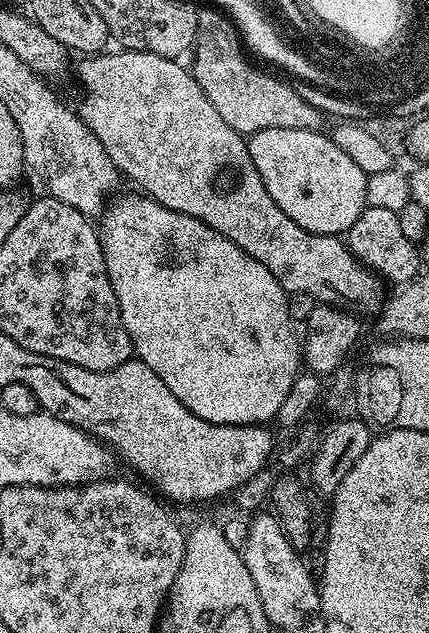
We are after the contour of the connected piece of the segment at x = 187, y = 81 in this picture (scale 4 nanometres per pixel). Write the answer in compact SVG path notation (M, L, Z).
M120 49L118 51L119 54L107 53L100 52L88 57L86 60L80 61L83 63L79 66L79 82L83 85L84 98L83 103L77 106L77 113L83 119L85 125L97 136L97 140L101 140L109 160L113 160L113 164L124 179L132 178L140 186L136 187L146 197L155 199L165 208L176 210L185 216L193 216L197 220L204 222L209 228L216 230L218 234L223 234L229 240L233 240L233 244L237 244L237 248L241 248L249 256L253 256L258 262L265 264L265 268L269 268L269 272L273 272L273 276L279 281L281 288L287 291L288 295L308 294L315 298L316 303L326 304L331 308L346 307L350 313L356 316L364 316L363 314L378 316L382 314L385 305L385 293L383 294L384 279L380 278L368 266L363 265L356 258L354 252L347 247L346 241L342 237L334 234L314 234L309 232L305 228L301 228L301 224L289 220L289 216L285 216L285 212L281 212L281 208L275 203L273 196L269 196L269 188L265 188L265 184L261 180L261 172L257 172L257 168L249 156L247 138L233 128L229 128L229 124L225 124L225 120L221 120L221 112L217 112L217 108L213 108L213 104L209 104L201 84L197 84L194 73L188 67L186 70L182 66L184 64L182 61L166 58L165 56L157 56L149 52L141 52L140 50Z

